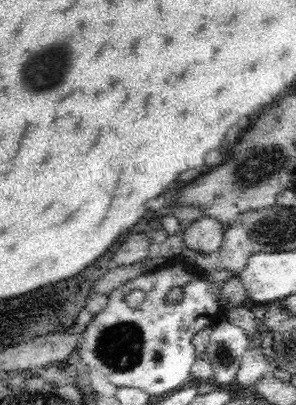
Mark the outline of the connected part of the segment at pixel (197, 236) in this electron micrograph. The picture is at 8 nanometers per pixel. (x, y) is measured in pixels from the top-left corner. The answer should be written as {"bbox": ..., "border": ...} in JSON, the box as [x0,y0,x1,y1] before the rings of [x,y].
{"bbox":[184,216,224,254],"border":[[[200,216],[196,222],[192,222],[184,230],[184,246],[190,250],[196,250],[200,254],[214,254],[220,250],[224,242],[224,226],[212,216]]]}

